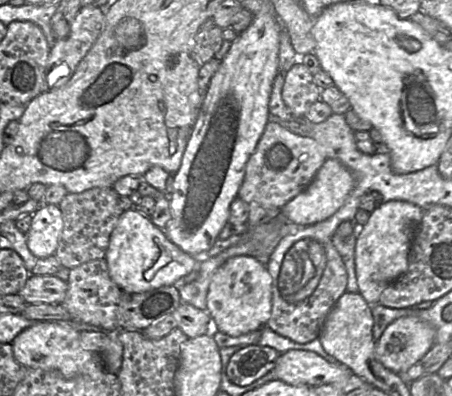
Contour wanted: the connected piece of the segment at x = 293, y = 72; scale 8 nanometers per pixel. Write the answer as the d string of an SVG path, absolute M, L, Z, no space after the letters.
M300 62L287 72L282 89L282 99L296 119L305 119L310 106L321 100L321 89L315 84L313 75Z

